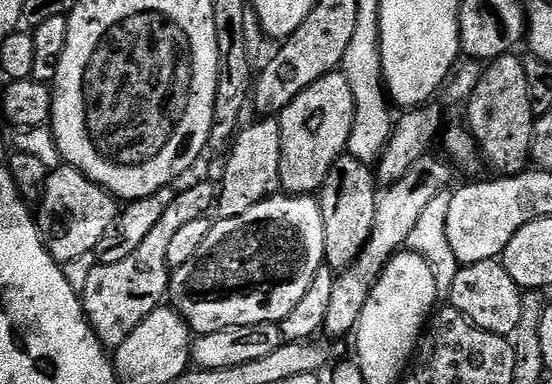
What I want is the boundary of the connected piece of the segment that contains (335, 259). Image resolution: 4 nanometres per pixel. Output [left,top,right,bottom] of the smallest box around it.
[317,152,376,272]

